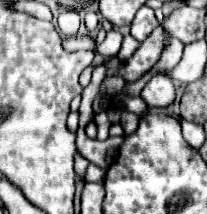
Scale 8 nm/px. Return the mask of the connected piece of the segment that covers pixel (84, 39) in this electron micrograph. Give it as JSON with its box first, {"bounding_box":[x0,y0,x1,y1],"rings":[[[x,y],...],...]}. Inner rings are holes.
{"bounding_box":[62,34,96,52],"rings":[[[90,34],[62,38],[62,48],[64,48],[66,52],[76,52],[76,50],[92,50],[94,46],[96,46],[96,42],[90,38]]]}

